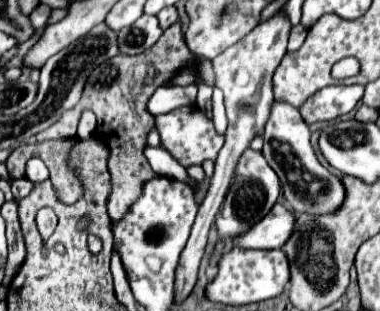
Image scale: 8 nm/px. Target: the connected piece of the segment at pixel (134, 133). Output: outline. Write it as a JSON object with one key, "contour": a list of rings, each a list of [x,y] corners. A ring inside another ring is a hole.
{"contour":[[[176,22],[162,32],[160,40],[152,48],[148,48],[148,52],[142,52],[136,56],[118,54],[106,60],[104,64],[100,64],[88,76],[80,102],[72,110],[64,112],[60,120],[54,122],[48,130],[42,130],[36,136],[36,138],[48,138],[48,140],[72,138],[76,136],[74,128],[78,124],[80,112],[84,108],[94,110],[98,118],[98,136],[110,150],[108,172],[112,178],[112,190],[108,194],[108,216],[112,220],[118,220],[120,216],[124,216],[130,204],[136,202],[136,196],[140,196],[140,184],[148,180],[148,176],[158,176],[150,168],[146,156],[142,154],[146,146],[146,134],[150,128],[154,128],[154,116],[146,110],[146,102],[158,86],[164,86],[172,78],[172,72],[176,72],[176,68],[180,68],[184,60],[192,60],[192,52],[188,50],[180,34],[180,24]]]}

